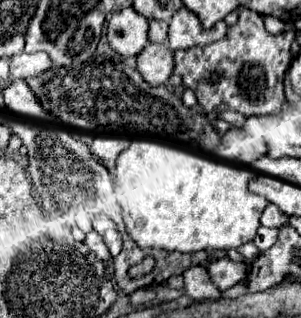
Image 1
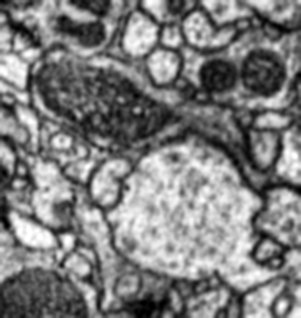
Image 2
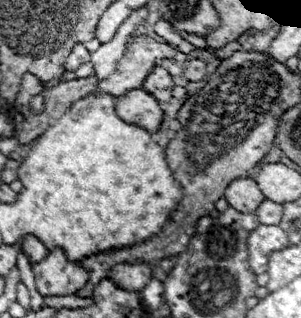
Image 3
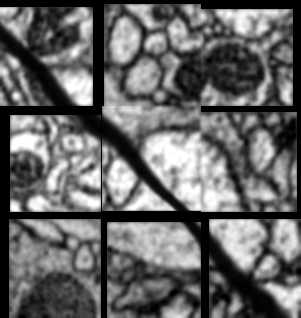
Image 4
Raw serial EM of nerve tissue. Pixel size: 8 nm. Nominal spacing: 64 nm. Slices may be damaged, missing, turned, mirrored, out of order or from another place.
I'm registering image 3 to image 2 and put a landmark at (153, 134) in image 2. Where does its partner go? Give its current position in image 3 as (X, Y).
(181, 165)

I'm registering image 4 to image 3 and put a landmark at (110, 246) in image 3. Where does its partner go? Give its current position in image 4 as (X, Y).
(224, 185)

